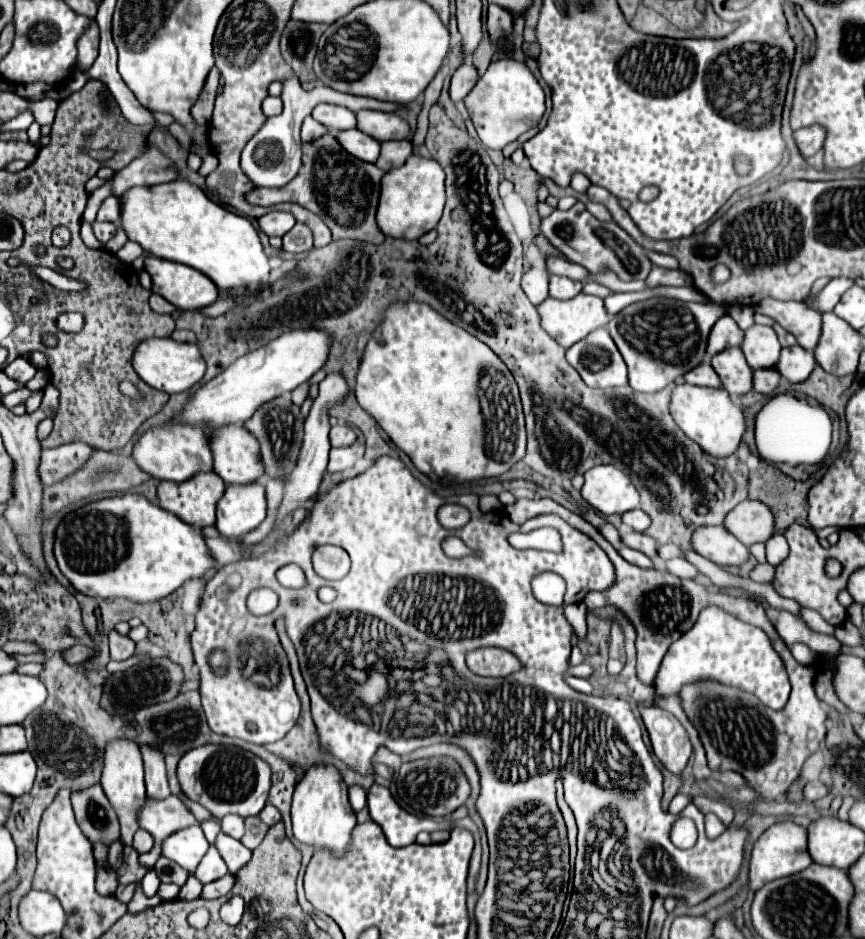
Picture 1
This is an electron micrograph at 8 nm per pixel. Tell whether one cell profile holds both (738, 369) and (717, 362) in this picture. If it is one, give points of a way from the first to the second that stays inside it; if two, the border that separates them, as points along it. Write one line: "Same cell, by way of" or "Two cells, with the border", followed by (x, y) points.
Same cell, by way of (739, 365)

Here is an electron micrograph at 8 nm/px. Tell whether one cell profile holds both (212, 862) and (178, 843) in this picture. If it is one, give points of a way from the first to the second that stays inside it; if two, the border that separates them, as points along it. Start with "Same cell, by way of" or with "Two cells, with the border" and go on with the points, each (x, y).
Two cells, with the border (192, 874), (201, 863), (210, 845)

